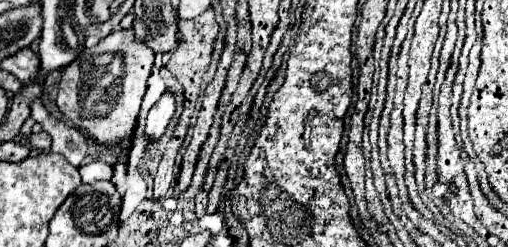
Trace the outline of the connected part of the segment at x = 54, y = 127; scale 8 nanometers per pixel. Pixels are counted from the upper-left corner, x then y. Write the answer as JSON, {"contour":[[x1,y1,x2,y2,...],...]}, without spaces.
{"contour":[[35,98,35,102,31,102,31,110,31,118,39,122,41,128,53,138,51,150,63,154,69,160,69,164,81,166,83,158,87,156,87,138,77,128,69,128,61,120,53,118,49,110,43,106,41,98]]}

